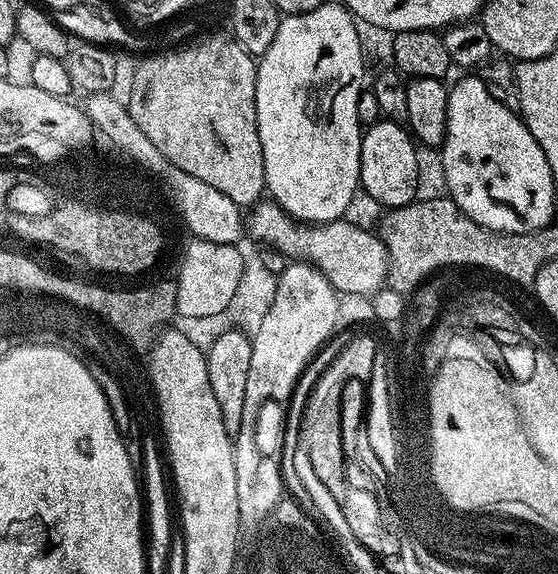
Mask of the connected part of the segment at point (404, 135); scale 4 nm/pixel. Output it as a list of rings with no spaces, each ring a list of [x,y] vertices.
[[[382,118],[376,123],[368,124],[361,137],[361,185],[360,190],[365,191],[377,203],[382,203],[385,209],[406,207],[408,203],[418,198],[417,182],[421,179],[421,163],[417,160],[418,144],[412,134],[402,124],[393,123],[388,118]]]

